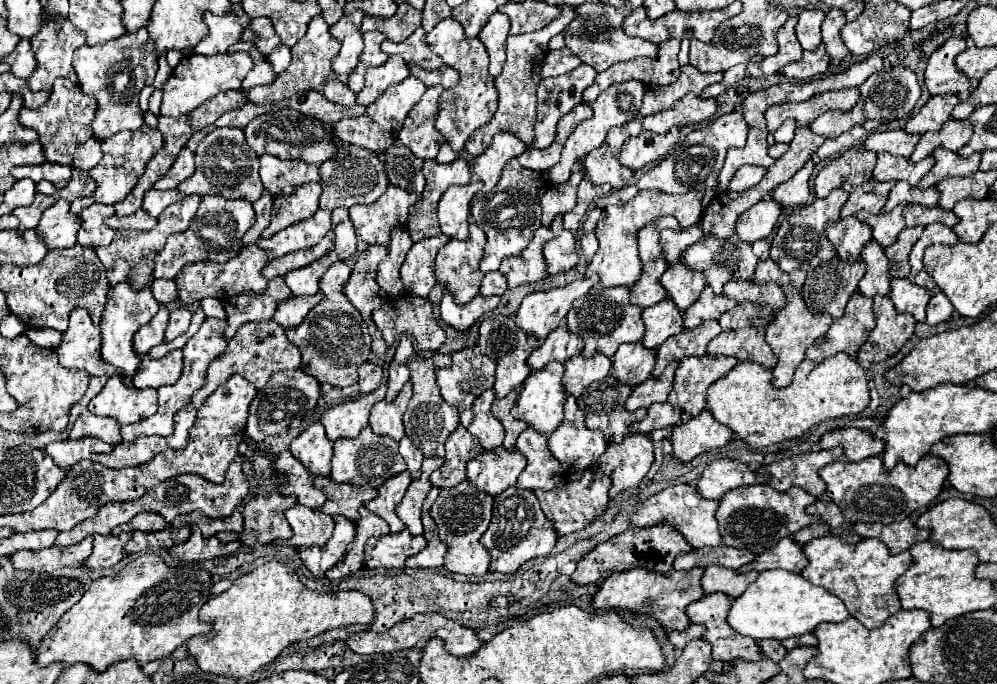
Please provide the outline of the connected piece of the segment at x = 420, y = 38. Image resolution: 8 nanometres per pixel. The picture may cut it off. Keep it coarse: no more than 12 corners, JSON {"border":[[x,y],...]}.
{"border":[[424,28],[400,44],[382,42],[382,52],[398,54],[406,64],[440,68],[444,62],[430,52]]}

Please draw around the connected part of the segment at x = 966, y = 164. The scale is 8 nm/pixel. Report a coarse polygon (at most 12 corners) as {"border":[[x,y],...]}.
{"border":[[936,148],[934,168],[918,182],[922,190],[944,176],[974,176],[980,152],[962,158]]}

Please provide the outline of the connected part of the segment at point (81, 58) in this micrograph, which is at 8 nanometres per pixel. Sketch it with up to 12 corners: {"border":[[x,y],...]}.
{"border":[[146,28],[74,52],[98,102],[98,140],[144,124],[138,94],[154,82]]}

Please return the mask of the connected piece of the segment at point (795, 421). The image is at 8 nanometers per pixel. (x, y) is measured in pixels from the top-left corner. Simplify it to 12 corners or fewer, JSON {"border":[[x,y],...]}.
{"border":[[846,352],[788,388],[738,362],[706,408],[752,448],[860,414],[868,376]]}

